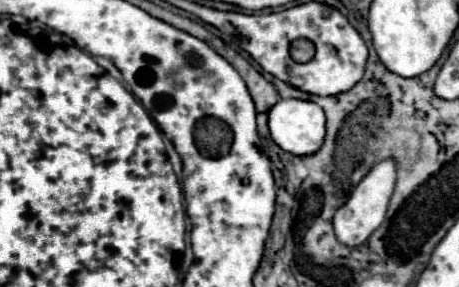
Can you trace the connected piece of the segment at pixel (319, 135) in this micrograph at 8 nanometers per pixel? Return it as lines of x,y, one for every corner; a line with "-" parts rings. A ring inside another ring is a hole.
282,99
268,113
268,127
270,127
270,135
272,135
274,143
280,145
284,151
288,151
292,155
312,155
312,153
316,153
324,143
324,135
326,135
324,125
326,125
324,109
320,109
320,105
316,105
312,101

